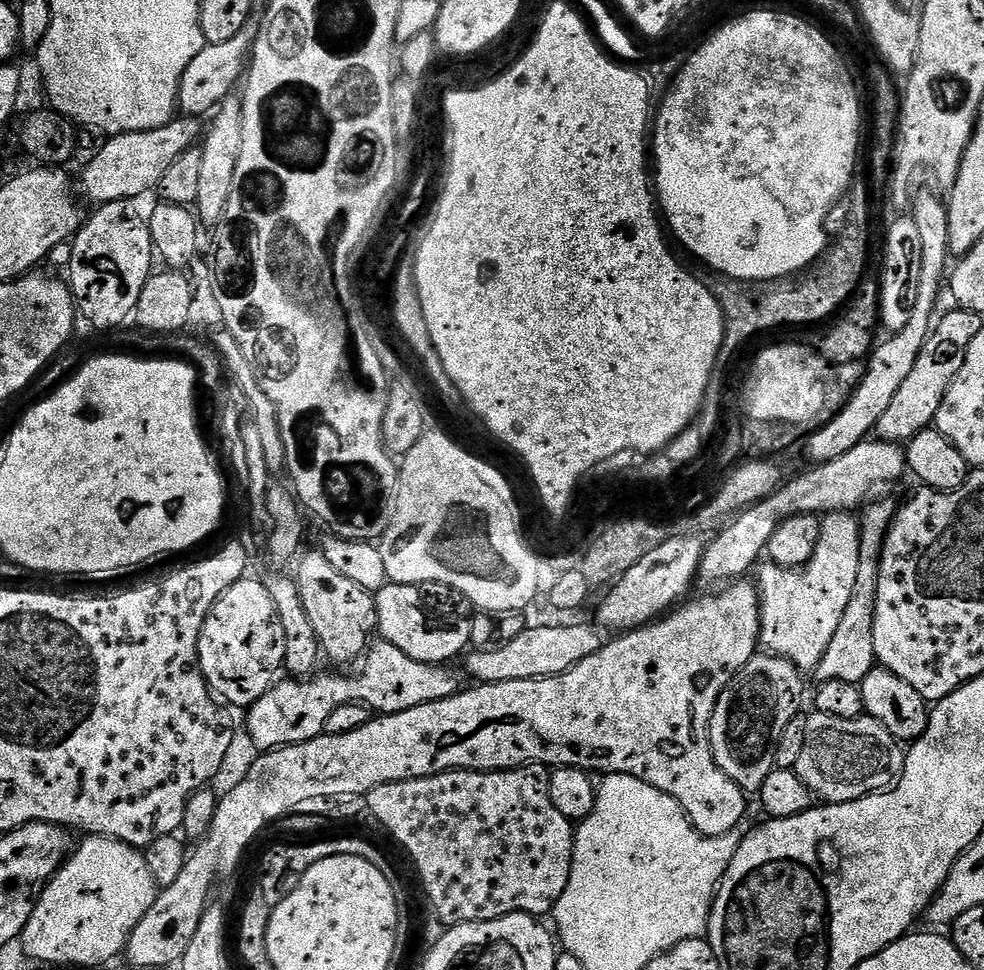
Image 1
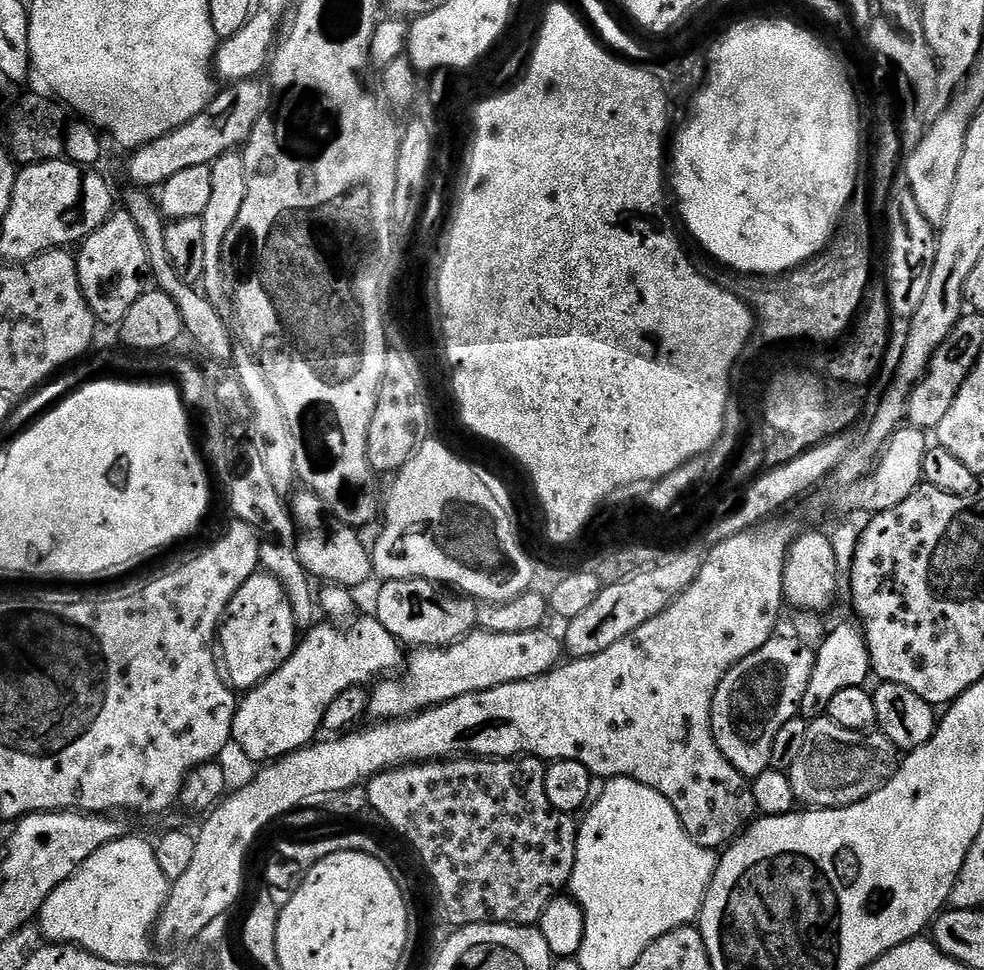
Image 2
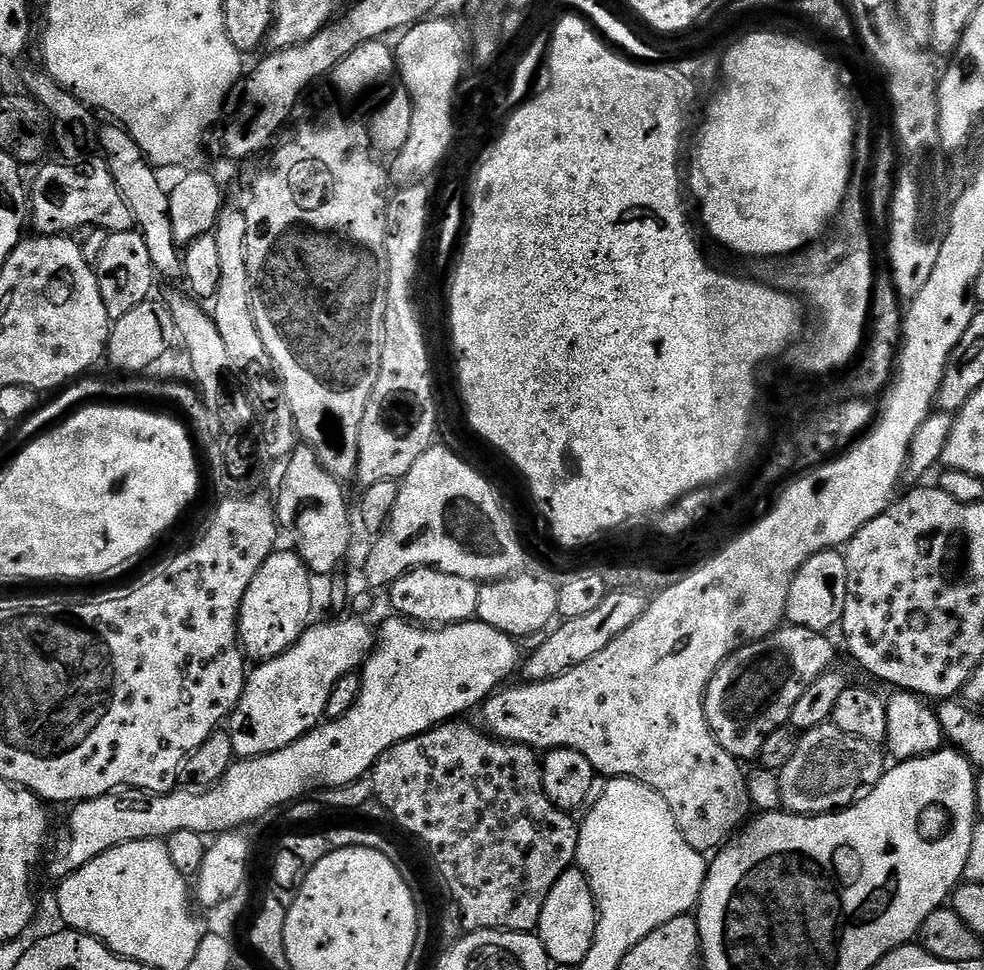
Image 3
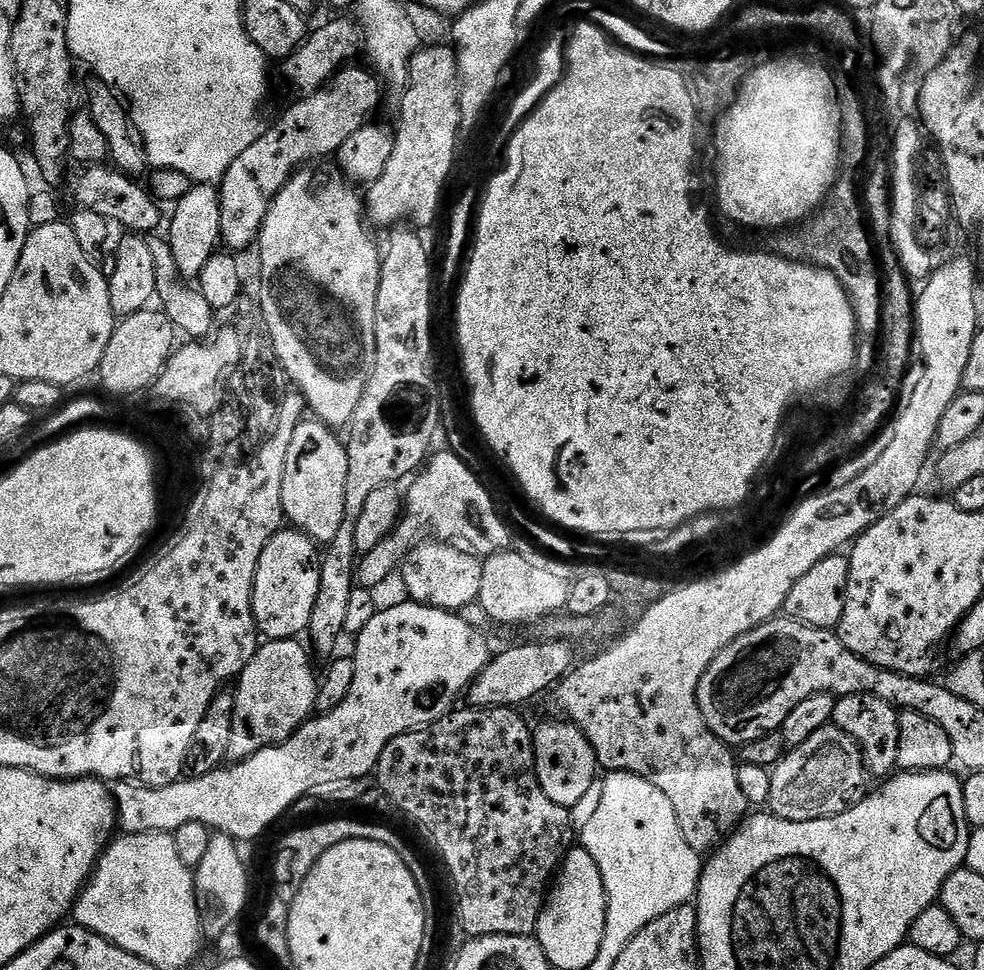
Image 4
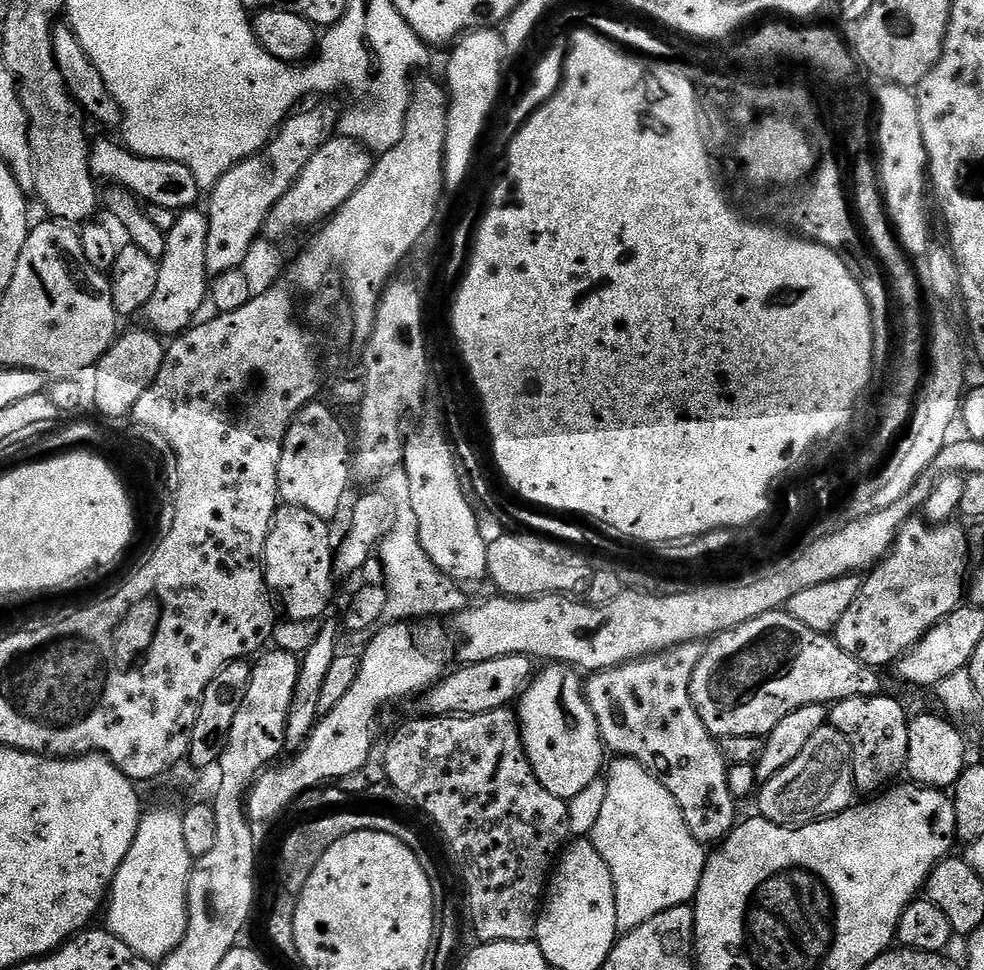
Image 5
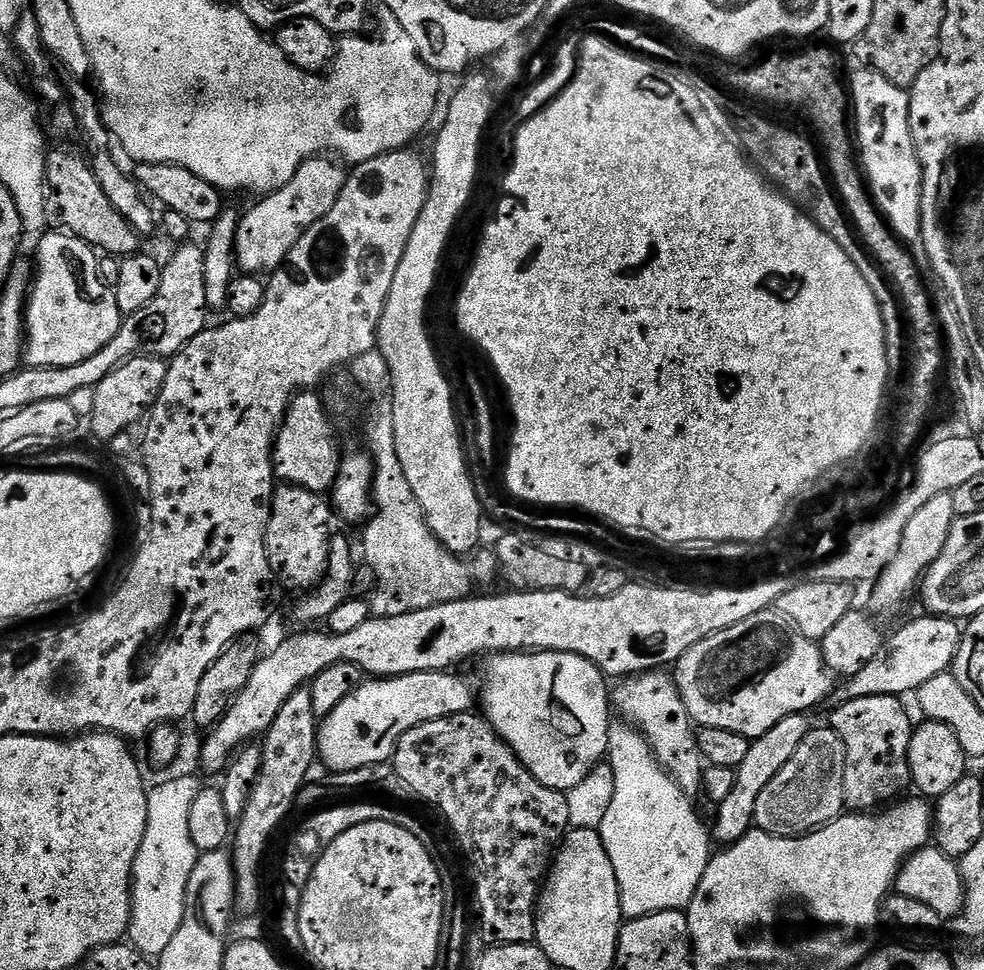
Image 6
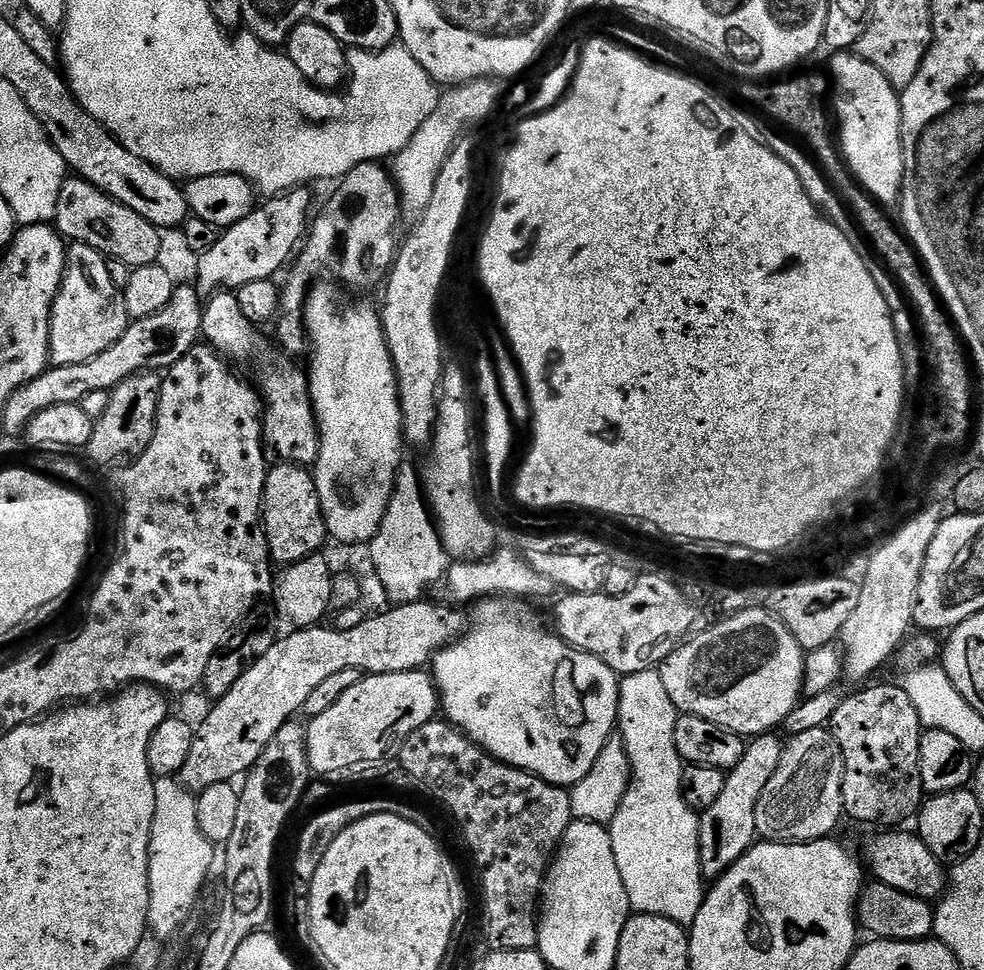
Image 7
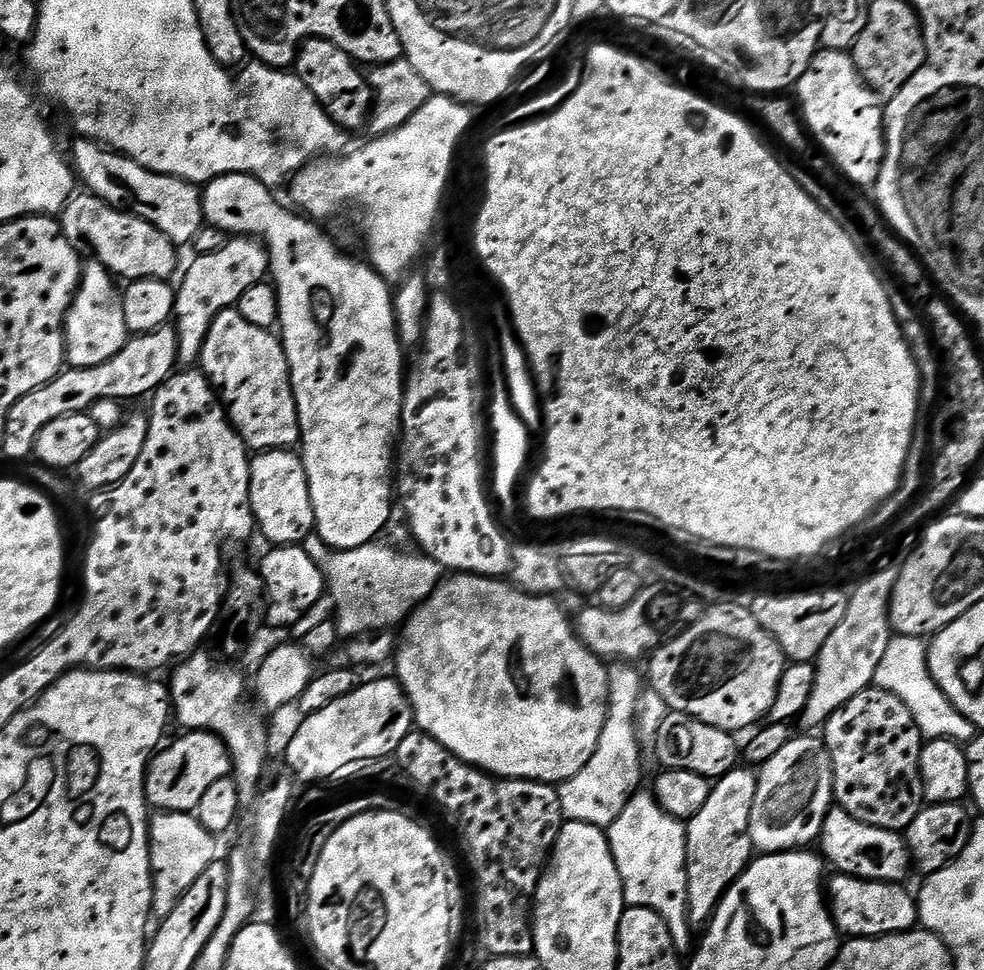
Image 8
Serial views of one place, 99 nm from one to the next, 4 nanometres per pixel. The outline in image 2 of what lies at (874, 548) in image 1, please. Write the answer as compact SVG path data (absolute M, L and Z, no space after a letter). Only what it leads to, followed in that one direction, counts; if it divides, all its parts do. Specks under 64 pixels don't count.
M859 623L840 624L824 641L820 648L815 649L816 661L814 670L810 674L810 682L806 686L806 694L802 694L799 715L811 722L827 717L830 701L835 698L841 690L851 688L863 688L873 675L872 663L868 647L864 641L864 630Z

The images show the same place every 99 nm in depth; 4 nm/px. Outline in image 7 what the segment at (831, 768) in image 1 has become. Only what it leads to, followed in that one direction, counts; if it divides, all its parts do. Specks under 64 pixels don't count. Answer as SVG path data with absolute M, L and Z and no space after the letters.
M822 727L818 730L806 730L806 734L798 734L797 736L791 737L784 745L784 753L778 762L778 770L774 770L774 778L770 778L770 782L766 782L766 790L762 790L762 794L758 798L758 806L756 807L757 837L759 837L761 841L771 842L773 844L808 844L812 840L822 840L831 837L833 833L835 833L832 831L835 830L836 823L842 820L844 816L844 803L842 802L842 794L840 793L840 780L837 779L837 764L838 749L836 746L836 738L827 727Z

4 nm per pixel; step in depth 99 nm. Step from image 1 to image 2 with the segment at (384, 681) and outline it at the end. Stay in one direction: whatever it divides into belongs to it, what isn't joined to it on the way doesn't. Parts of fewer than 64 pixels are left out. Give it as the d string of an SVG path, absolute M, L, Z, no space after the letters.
M368 614L361 620L355 620L353 619L347 626L320 622L307 629L297 643L296 649L292 651L290 659L282 666L278 666L278 670L274 670L274 674L270 674L270 678L266 678L258 686L249 688L243 693L242 699L236 705L232 740L250 759L271 762L282 756L289 756L299 748L308 747L321 735L326 710L330 706L330 702L334 702L334 698L338 698L338 694L342 694L342 690L371 685L373 682L395 673L392 671L396 667L398 667L397 669L401 667L402 645L400 641L393 638L390 630L386 630L386 626L382 626L382 622L378 622L375 614Z

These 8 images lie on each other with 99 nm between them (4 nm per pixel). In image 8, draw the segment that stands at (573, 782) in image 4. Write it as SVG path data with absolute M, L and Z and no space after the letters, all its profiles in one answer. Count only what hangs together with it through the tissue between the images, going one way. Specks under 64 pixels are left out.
M452 574L441 580L440 585L432 592L430 598L423 600L423 602L416 608L415 612L413 612L406 621L406 627L403 629L403 631L405 630L404 645L402 645L401 648L399 645L398 653L394 658L394 665L396 664L396 673L394 673L394 676L400 687L403 688L406 695L408 695L408 702L412 705L412 715L414 717L415 727L419 729L419 731L426 733L428 736L432 736L438 742L442 742L442 746L446 746L446 750L450 750L458 758L462 758L465 764L470 764L474 768L480 768L483 772L501 778L510 780L540 780L544 784L559 786L563 784L564 781L570 780L578 775L586 764L590 762L590 758L594 756L594 752L598 749L599 738L602 736L603 724L607 720L609 708L609 669L606 667L605 661L601 659L601 657L596 656L587 646L585 646L585 644L583 644L580 637L576 634L576 629L570 616L568 620L567 614L555 604L554 601L556 600L553 599L551 595L529 595L527 592L521 590L519 587L513 586L511 583L508 583L509 585L504 583L508 582L491 576L474 576L471 574Z

